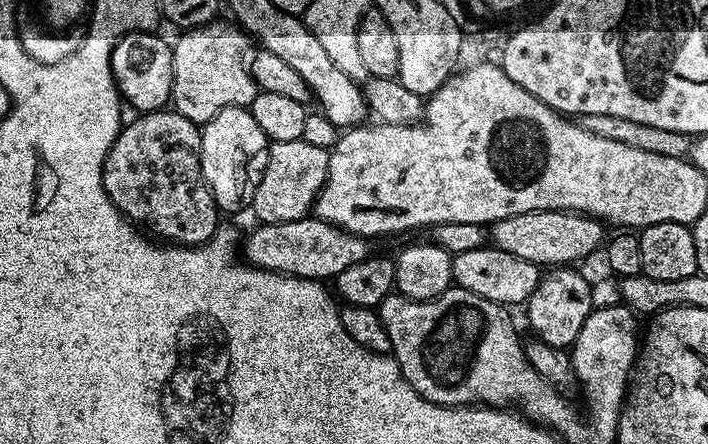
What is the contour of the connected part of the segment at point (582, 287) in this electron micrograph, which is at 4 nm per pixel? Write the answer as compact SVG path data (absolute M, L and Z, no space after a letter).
M572 266L549 267L541 275L532 297L526 301L528 324L532 327L531 335L552 348L571 349L572 343L578 338L578 330L582 330L582 322L586 322L586 318L592 313L592 285L589 277L584 277L582 273L575 272L576 270Z

